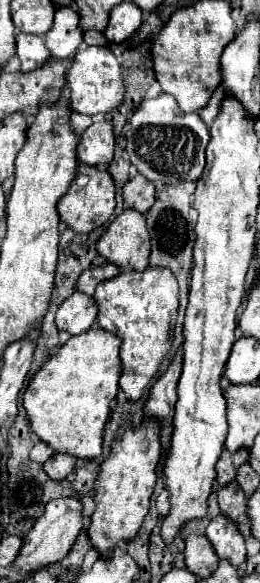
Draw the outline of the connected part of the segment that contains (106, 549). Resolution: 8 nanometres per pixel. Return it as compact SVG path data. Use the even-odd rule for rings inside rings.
M142 422L134 430L120 430L108 460L102 462L98 474L98 490L94 496L96 510L88 528L88 538L100 556L108 558L118 542L128 542L140 530L148 514L150 496L156 484L156 466L160 462L160 426L156 422Z

